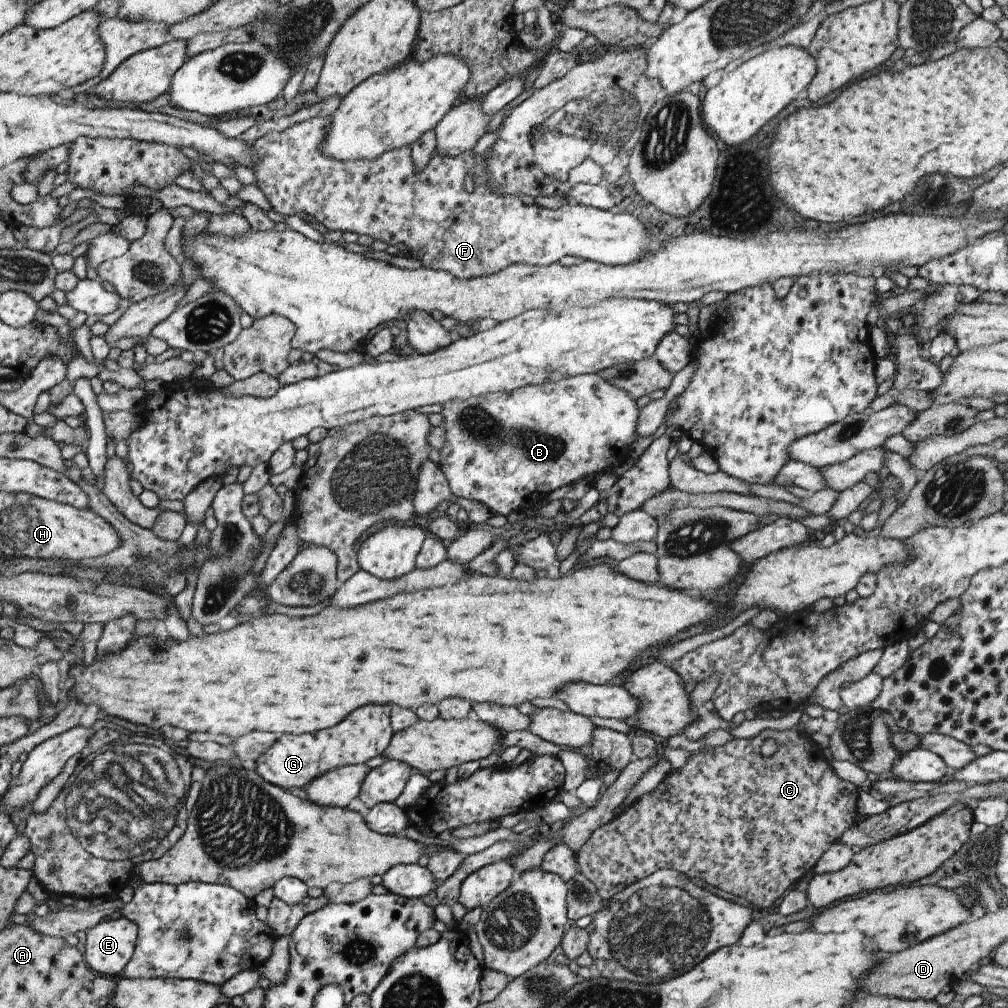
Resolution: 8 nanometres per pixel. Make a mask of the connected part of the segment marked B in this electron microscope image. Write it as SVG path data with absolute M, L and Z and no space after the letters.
M588 373L574 376L572 378L562 379L558 382L546 382L546 384L524 386L512 392L494 392L486 396L471 397L466 400L452 400L443 405L440 413L444 417L446 432L446 446L440 450L439 468L444 473L453 497L478 501L488 507L493 515L507 516L510 512L524 510L527 507L534 506L539 500L545 499L550 493L564 486L572 485L579 480L588 477L604 474L620 467L628 456L633 442L638 437L636 427L640 409L636 400L630 396L630 392L616 388L597 373Z

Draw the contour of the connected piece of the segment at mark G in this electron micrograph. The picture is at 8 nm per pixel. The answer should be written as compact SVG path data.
M368 704L350 712L334 728L326 728L312 734L292 736L286 734L278 738L256 762L257 774L269 784L285 790L304 788L314 778L352 764L363 764L381 756L393 738L394 730L390 724L390 704Z

